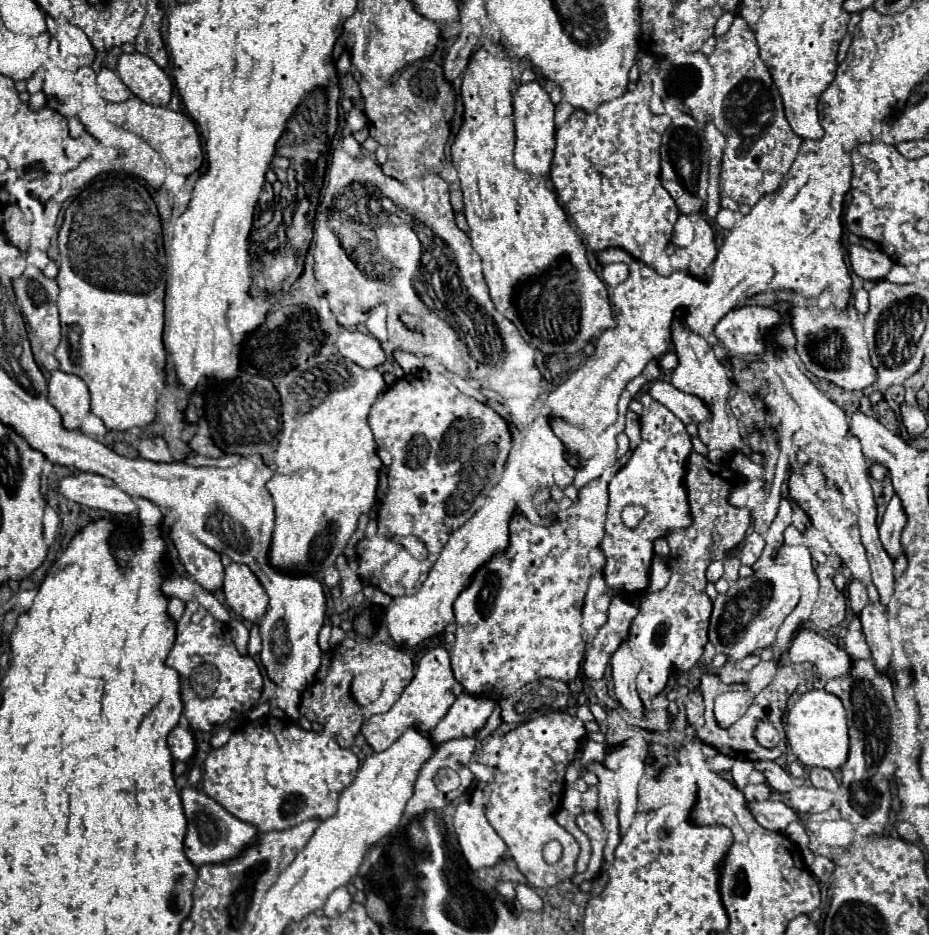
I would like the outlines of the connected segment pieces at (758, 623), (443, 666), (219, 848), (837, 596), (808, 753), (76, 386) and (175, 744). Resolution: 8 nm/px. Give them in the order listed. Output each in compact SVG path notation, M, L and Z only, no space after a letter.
M774 566L774 568L758 570L750 578L738 578L736 586L730 586L730 590L726 594L718 594L712 600L714 610L712 610L712 618L710 618L710 630L712 630L710 642L714 644L714 648L718 652L724 652L734 662L746 658L754 650L768 648L768 644L774 642L776 630L780 628L782 620L792 612L792 608L798 604L798 600L800 600L800 586L798 586L792 566Z
M435 647L428 650L419 660L416 674L414 674L412 682L408 684L408 688L398 698L398 702L388 712L368 718L364 722L360 734L372 746L372 750L382 752L390 744L394 744L408 728L416 728L420 732L430 732L444 718L448 708L454 704L454 700L456 700L454 684L456 684L456 680L450 670L450 654L446 652L446 648Z
M186 786L180 790L182 806L188 816L188 832L184 840L184 854L192 864L204 864L204 862L220 862L236 856L246 844L250 844L256 836L256 828L248 822L242 822L234 818L228 810L224 810L218 802L208 798L204 792L200 792L194 786Z
M828 556L826 564L816 566L820 592L818 592L818 600L812 608L810 620L812 620L812 626L818 630L838 626L846 614L846 598L832 584L832 578L834 578L834 572L838 566L840 566L840 558L836 558L836 556Z
M810 690L800 696L786 716L786 736L796 758L806 766L838 770L848 760L846 710L840 698L826 690Z
M54 370L50 374L46 396L50 404L62 414L66 430L80 428L86 414L90 414L90 392L82 378Z
M178 724L168 736L168 746L170 746L170 752L174 758L188 762L192 752L194 752L194 736L190 730L186 730Z

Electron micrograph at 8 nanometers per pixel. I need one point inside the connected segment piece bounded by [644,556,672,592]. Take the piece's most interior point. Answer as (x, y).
(660, 573)

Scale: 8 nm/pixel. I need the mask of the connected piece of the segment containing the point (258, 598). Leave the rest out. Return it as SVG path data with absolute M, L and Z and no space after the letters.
M230 562L224 572L222 592L228 606L246 620L260 620L268 606L268 596L246 564Z

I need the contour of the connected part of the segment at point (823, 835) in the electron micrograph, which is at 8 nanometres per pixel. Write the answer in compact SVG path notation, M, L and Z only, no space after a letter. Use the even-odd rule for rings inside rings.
M826 820L818 826L818 838L828 846L848 848L854 842L854 830L848 820Z

